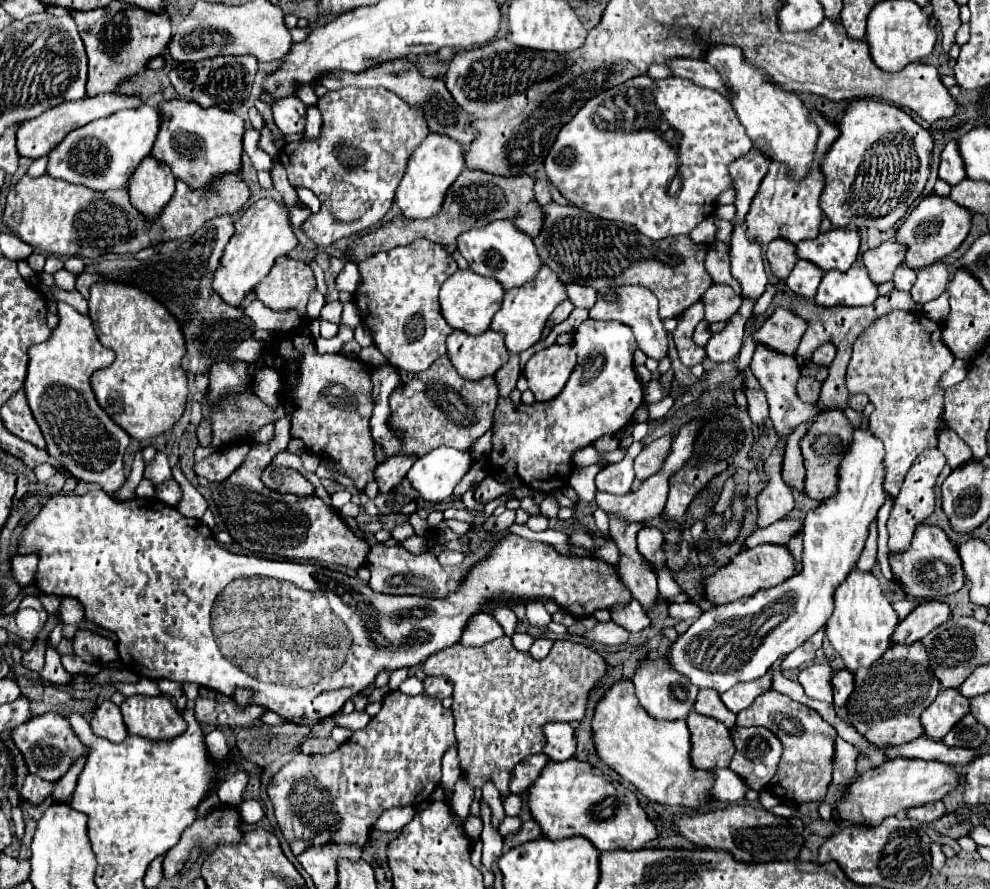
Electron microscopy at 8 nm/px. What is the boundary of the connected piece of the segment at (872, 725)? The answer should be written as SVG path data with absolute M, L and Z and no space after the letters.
M915 642L911 646L895 644L873 668L859 668L855 672L855 690L847 700L847 722L867 738L873 746L899 746L923 734L919 716L937 698L939 680L929 668L925 646Z

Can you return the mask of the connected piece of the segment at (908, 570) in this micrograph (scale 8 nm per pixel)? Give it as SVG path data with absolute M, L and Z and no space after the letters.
M919 524L915 528L911 546L907 550L903 550L899 554L889 552L889 566L893 570L895 580L903 586L903 592L909 598L917 598L917 600L933 600L933 598L953 594L953 592L961 590L961 586L965 582L961 558L959 558L955 546L949 542L947 534L939 526Z

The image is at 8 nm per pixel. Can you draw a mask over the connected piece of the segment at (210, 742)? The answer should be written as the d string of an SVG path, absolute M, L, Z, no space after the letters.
M211 730L205 736L205 746L207 746L209 754L213 754L213 758L219 758L219 762L223 762L223 758L227 758L227 754L229 754L229 746L225 742L225 736L219 730Z

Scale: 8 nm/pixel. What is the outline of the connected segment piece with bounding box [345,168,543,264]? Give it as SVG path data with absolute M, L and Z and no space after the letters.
M465 168L459 174L459 178L451 184L451 190L447 190L447 198L443 200L443 210L437 216L427 220L411 220L411 218L397 216L395 220L383 224L375 232L357 238L349 248L345 248L345 254L349 256L351 262L357 264L365 258L375 256L377 252L411 244L417 238L427 238L441 246L455 246L457 236L463 234L463 230L471 230L473 226L487 226L487 222L495 222L495 220L511 220L515 222L517 230L523 230L533 238L541 232L541 224L543 224L543 210L535 202L533 184L535 182L531 176L499 178L495 174L483 174L481 170Z

